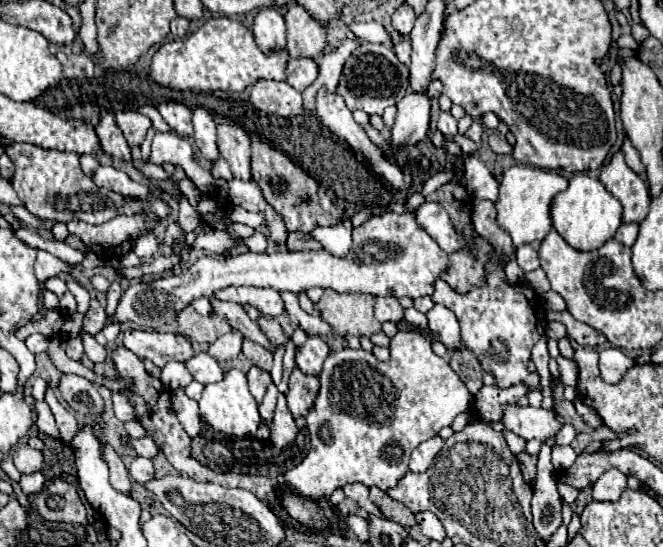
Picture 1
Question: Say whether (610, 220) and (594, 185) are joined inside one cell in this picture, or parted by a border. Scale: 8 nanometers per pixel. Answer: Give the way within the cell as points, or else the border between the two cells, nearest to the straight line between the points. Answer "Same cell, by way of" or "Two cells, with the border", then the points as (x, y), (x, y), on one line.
Same cell, by way of (600, 218)

